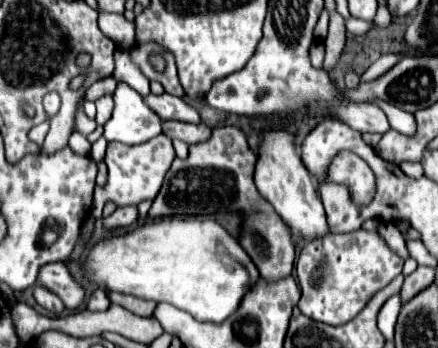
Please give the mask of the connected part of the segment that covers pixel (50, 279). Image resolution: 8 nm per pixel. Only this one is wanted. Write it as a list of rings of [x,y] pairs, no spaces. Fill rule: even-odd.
[[[62,262],[44,264],[44,268],[40,268],[40,276],[38,276],[36,284],[44,286],[50,292],[54,292],[56,296],[60,296],[60,300],[64,302],[64,306],[68,310],[76,310],[84,302],[84,288],[70,276],[70,272],[66,270],[66,266]]]

